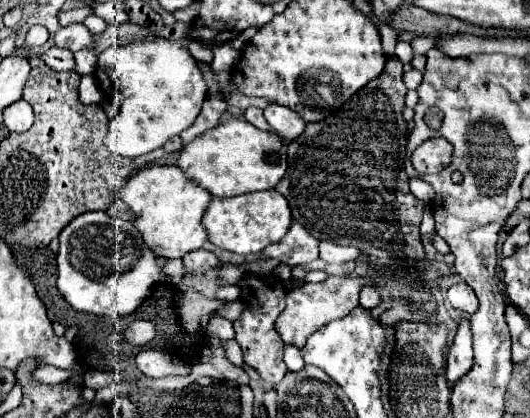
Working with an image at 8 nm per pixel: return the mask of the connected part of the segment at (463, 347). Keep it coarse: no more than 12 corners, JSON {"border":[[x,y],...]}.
{"border":[[469,320],[459,324],[447,358],[447,382],[455,386],[473,366]]}

